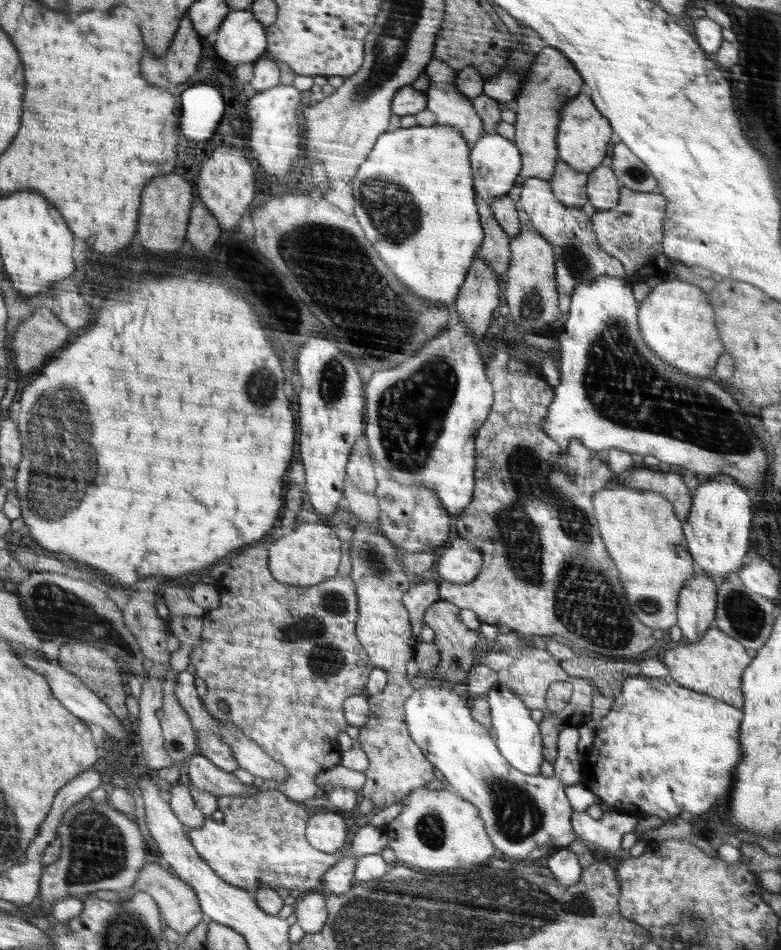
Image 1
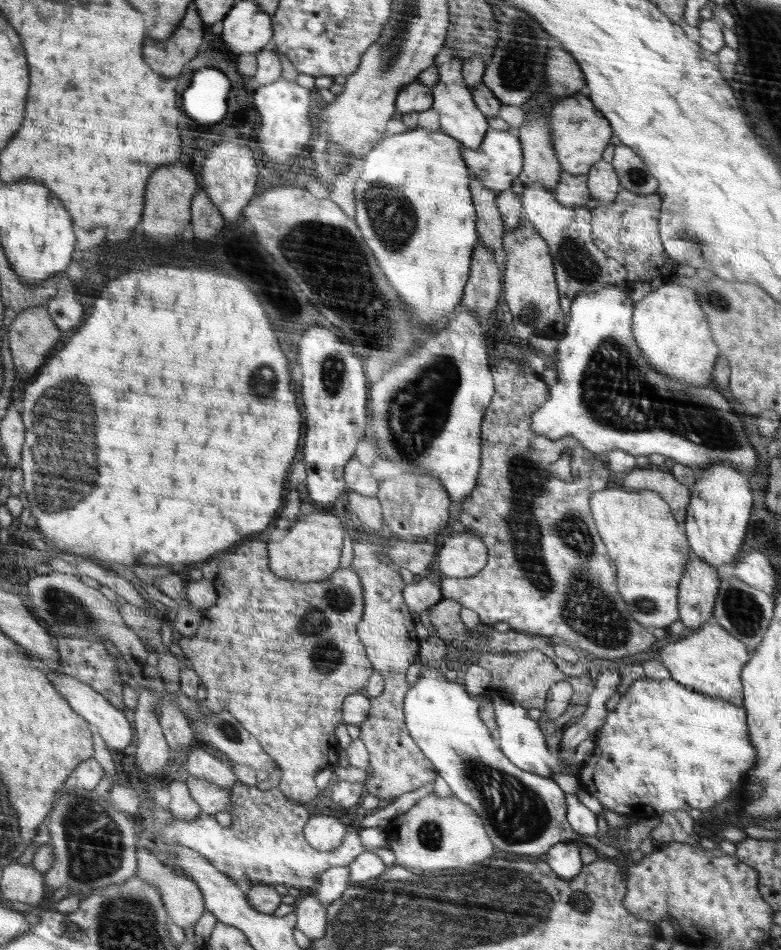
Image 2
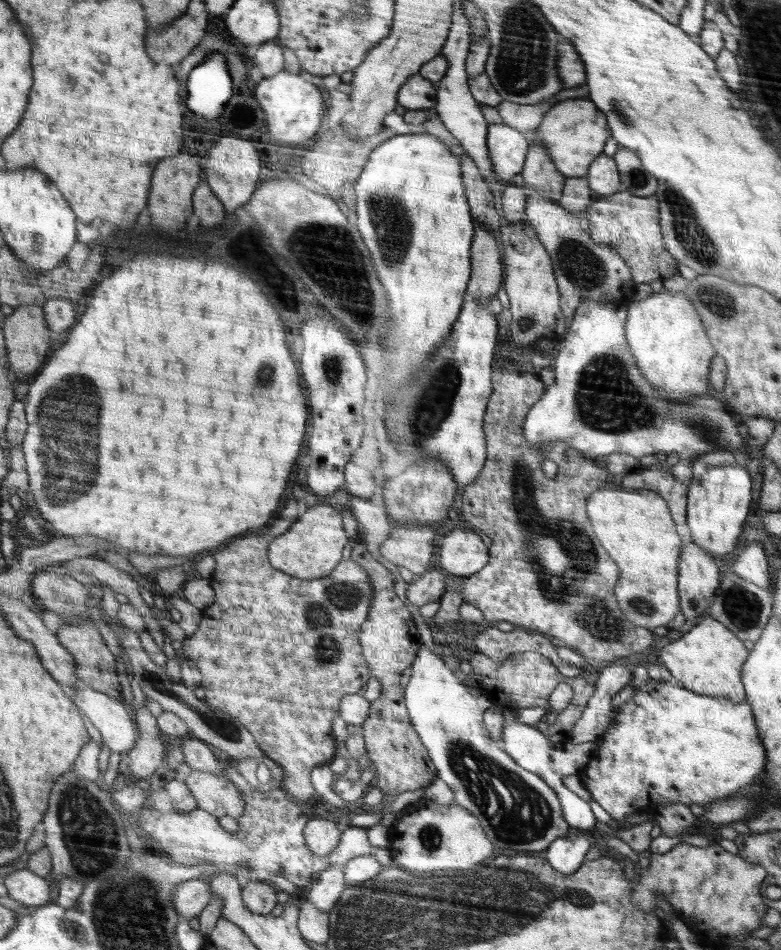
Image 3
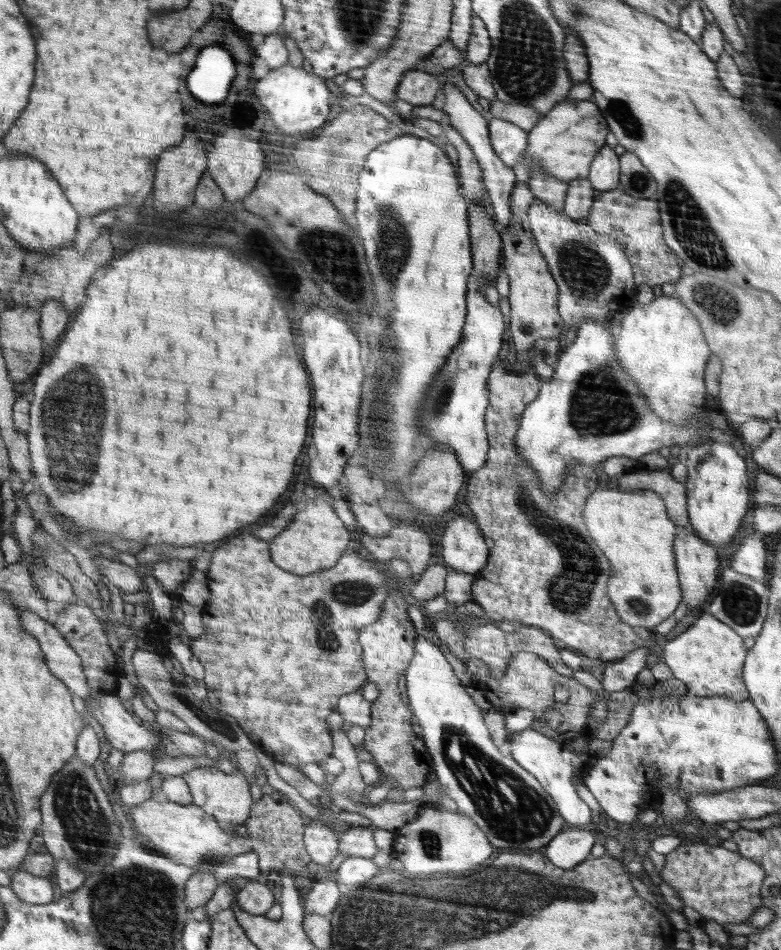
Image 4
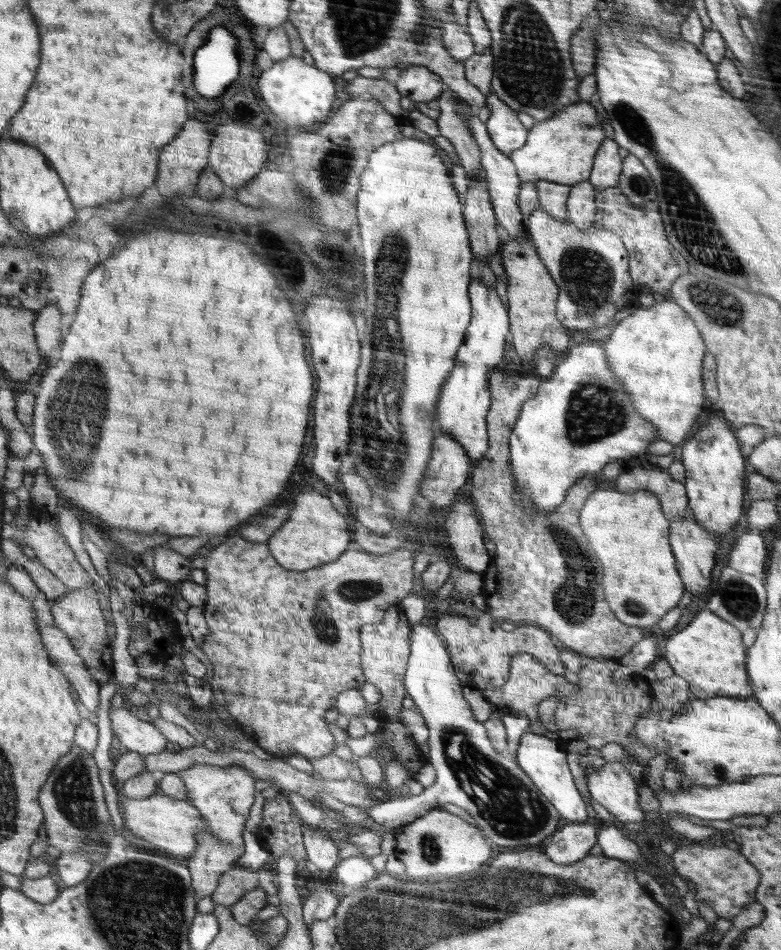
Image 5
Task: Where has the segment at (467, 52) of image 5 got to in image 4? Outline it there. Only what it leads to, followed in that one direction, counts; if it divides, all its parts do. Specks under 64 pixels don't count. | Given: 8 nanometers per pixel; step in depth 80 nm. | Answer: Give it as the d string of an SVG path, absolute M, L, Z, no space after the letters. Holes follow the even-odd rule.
M449 39L444 41L436 51L431 53L431 57L428 60L422 60L417 66L420 71L436 76L437 81L440 83L445 81L443 74L449 68L459 66L467 58L467 51L459 50Z

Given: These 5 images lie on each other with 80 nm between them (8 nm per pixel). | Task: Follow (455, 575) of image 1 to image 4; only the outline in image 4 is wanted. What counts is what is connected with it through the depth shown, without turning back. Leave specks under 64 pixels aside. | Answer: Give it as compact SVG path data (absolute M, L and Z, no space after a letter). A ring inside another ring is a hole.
M461 515L447 523L442 536L442 558L450 570L475 574L489 561L491 549L486 548L478 530L479 523Z

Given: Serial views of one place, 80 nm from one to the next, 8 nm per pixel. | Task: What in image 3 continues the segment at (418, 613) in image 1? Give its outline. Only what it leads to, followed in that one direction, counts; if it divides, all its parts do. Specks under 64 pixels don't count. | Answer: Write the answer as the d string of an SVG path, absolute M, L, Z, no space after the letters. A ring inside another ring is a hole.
M432 569L421 575L421 578L411 583L406 591L406 598L414 606L424 606L428 602L439 602L447 590L447 577L445 570Z

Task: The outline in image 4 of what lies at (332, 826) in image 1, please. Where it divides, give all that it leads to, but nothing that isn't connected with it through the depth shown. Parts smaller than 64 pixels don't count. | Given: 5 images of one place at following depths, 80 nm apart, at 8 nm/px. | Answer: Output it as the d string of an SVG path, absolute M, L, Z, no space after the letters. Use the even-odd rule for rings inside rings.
M320 821L308 823L304 842L307 843L308 854L316 865L330 864L330 860L336 856L336 850L338 850L336 833Z

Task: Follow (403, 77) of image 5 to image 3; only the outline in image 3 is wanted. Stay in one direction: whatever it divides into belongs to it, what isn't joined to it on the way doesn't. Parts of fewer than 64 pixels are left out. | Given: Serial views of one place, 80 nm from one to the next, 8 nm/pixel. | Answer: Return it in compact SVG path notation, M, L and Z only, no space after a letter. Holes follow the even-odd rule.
M419 73L413 74L399 90L398 104L406 110L430 109L436 101L436 85Z

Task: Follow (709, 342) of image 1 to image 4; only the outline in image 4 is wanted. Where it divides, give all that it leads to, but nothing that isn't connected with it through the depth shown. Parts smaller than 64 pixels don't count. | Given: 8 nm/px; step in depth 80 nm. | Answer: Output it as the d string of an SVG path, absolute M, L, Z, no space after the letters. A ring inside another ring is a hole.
M658 296L649 304L634 304L622 316L620 333L616 335L616 356L628 374L638 382L640 390L646 396L650 408L666 422L674 426L682 424L688 414L698 412L704 406L707 390L704 388L704 368L711 357L704 332L698 319L690 312L686 304L675 296Z

